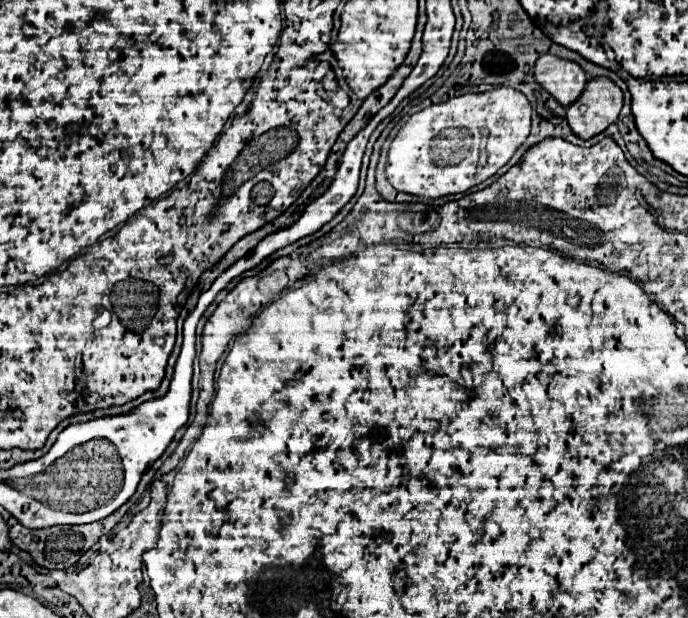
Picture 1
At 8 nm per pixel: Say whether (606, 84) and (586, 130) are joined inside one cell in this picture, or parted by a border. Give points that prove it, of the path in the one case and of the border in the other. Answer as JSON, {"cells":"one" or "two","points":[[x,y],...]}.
{"cells":"one","points":[[589,120]]}

